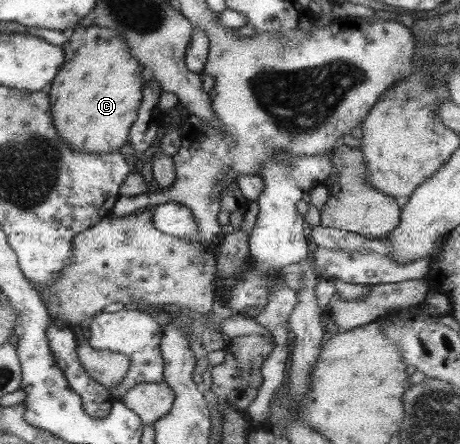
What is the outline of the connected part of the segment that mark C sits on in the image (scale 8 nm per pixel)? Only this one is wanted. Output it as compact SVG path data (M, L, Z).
M92 24L88 27L75 27L71 31L67 41L60 46L65 62L46 89L53 126L59 138L67 142L71 150L77 150L81 154L107 154L127 144L129 129L133 126L133 121L137 117L137 107L141 103L146 73L130 56L125 40L116 34L115 30L99 28Z

